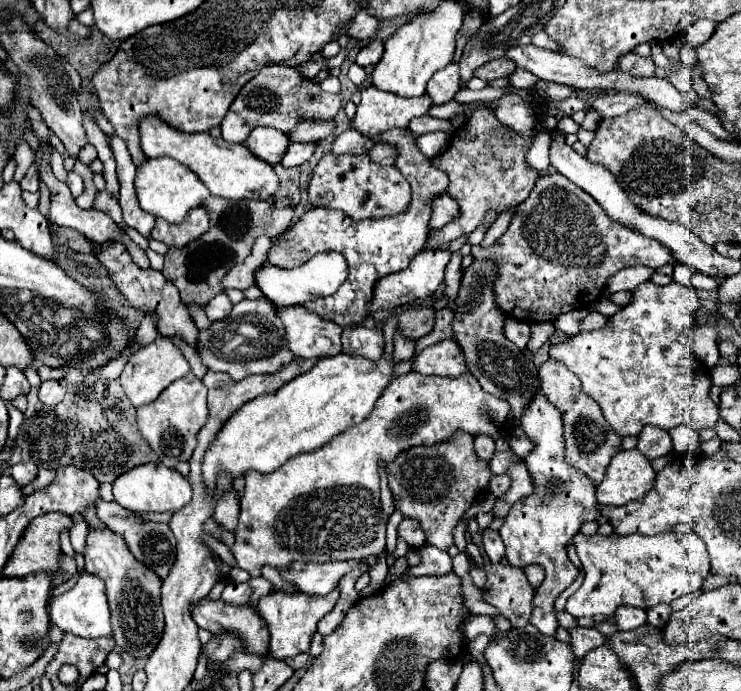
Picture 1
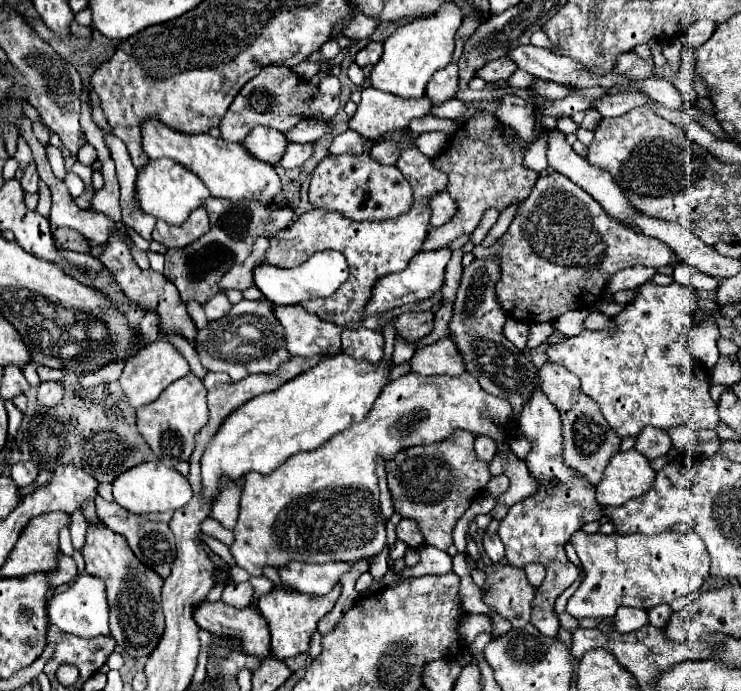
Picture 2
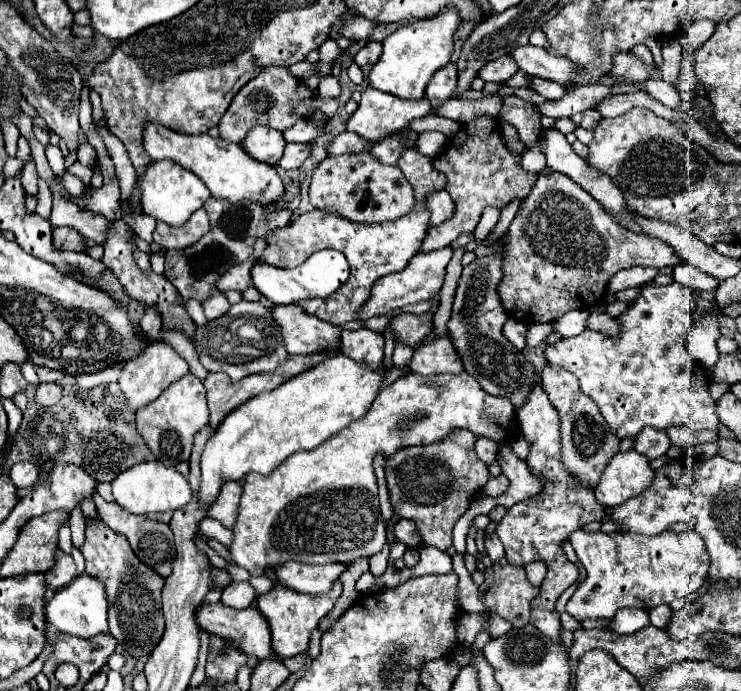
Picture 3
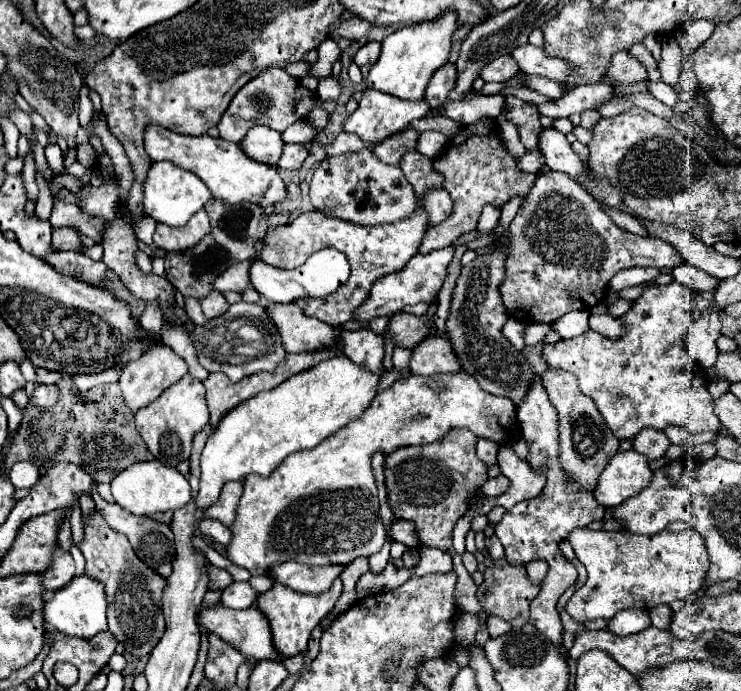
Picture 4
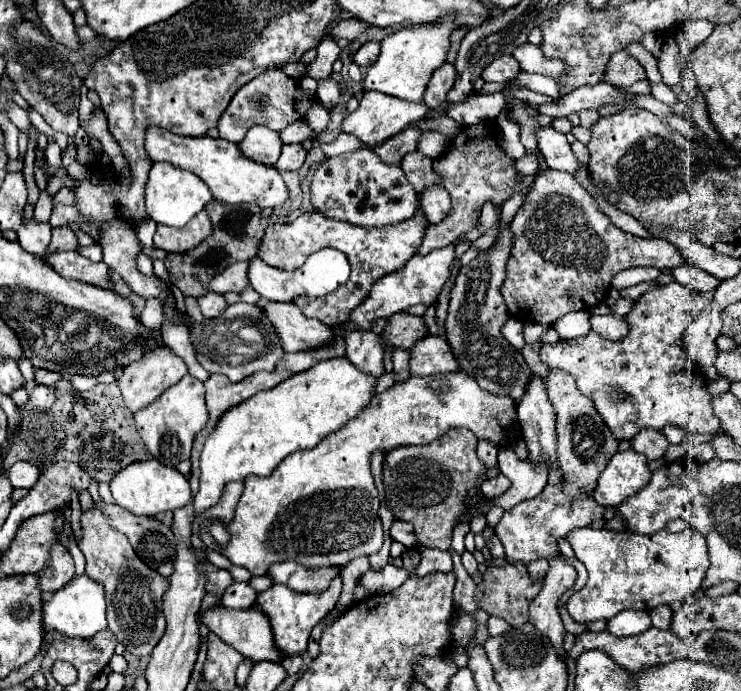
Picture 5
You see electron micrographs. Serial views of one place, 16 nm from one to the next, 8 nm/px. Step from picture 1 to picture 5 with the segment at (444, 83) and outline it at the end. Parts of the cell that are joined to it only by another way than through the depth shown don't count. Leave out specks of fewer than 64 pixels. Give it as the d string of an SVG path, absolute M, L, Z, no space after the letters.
M444 64L444 66L440 66L440 68L432 74L432 78L430 78L428 86L426 86L424 102L426 102L430 108L438 108L440 104L444 104L448 92L450 92L452 86L454 86L454 80L456 80L456 68L454 68L454 64Z

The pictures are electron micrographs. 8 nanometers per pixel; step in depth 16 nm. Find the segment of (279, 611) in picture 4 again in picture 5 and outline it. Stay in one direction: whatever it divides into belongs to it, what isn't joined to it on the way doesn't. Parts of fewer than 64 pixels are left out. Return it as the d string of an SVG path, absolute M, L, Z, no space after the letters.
M338 576L338 578L332 580L330 588L326 592L320 592L320 594L298 594L298 592L292 592L288 586L282 586L282 584L274 584L270 590L258 594L256 604L260 606L260 610L270 620L276 648L282 654L302 654L302 652L306 652L306 644L308 644L312 628L334 610L340 592L342 592L342 580Z

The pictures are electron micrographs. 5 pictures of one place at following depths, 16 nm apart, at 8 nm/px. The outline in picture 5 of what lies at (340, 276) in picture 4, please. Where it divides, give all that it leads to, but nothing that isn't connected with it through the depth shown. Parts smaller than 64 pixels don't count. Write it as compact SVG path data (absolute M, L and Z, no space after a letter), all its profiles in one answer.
M318 250L306 260L306 264L302 264L292 272L282 272L278 268L272 268L264 264L260 258L252 258L248 270L252 288L268 302L292 302L298 296L326 296L334 292L340 284L346 284L348 276L350 276L350 264L340 250Z

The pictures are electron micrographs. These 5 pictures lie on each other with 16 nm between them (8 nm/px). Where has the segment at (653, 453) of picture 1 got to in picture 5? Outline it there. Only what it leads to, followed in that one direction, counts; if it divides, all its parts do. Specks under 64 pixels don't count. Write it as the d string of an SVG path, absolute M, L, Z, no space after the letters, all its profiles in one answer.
M642 428L634 438L632 438L632 448L640 454L644 454L648 460L656 460L662 458L666 454L668 448L668 440L660 430L652 430L652 428Z

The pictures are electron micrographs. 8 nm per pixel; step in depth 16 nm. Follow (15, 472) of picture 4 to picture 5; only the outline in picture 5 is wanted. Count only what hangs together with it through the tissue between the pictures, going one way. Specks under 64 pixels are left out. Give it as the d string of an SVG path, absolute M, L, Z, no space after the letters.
M16 462L8 470L8 478L14 488L28 488L36 484L36 476L40 476L40 470L30 462Z

